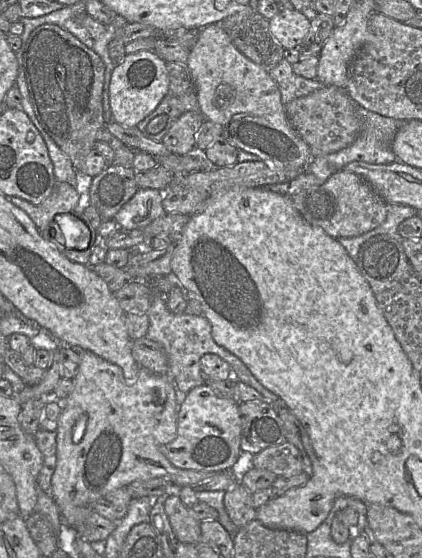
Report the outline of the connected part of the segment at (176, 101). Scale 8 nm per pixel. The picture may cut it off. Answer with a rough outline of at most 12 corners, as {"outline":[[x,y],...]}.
{"outline":[[166,62],[169,90],[137,128],[162,141],[186,112],[198,112],[186,64]]}

